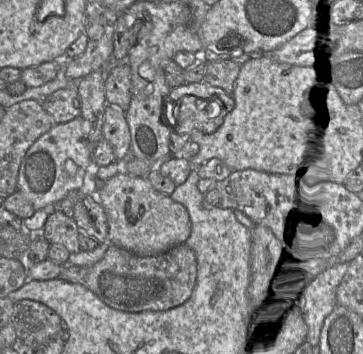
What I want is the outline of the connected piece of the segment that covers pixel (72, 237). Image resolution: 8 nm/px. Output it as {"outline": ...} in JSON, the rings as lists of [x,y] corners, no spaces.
{"outline":[[[53,210],[40,233],[50,244],[63,246],[70,253],[81,251],[78,237],[79,228],[72,217]]]}

